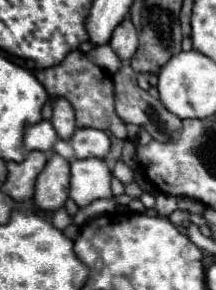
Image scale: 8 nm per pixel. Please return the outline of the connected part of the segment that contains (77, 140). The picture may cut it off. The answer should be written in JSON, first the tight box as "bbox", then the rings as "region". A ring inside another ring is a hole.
{"bbox":[71,128,109,158],"region":[[[83,128],[71,136],[77,158],[105,158],[109,152],[109,136],[103,130]]]}

